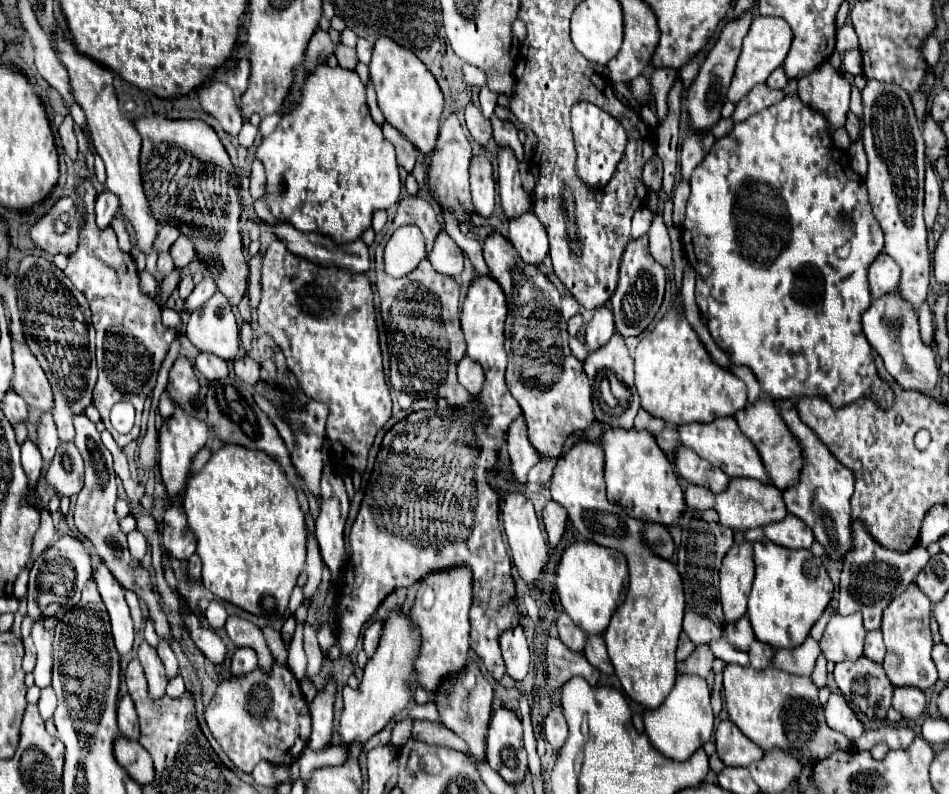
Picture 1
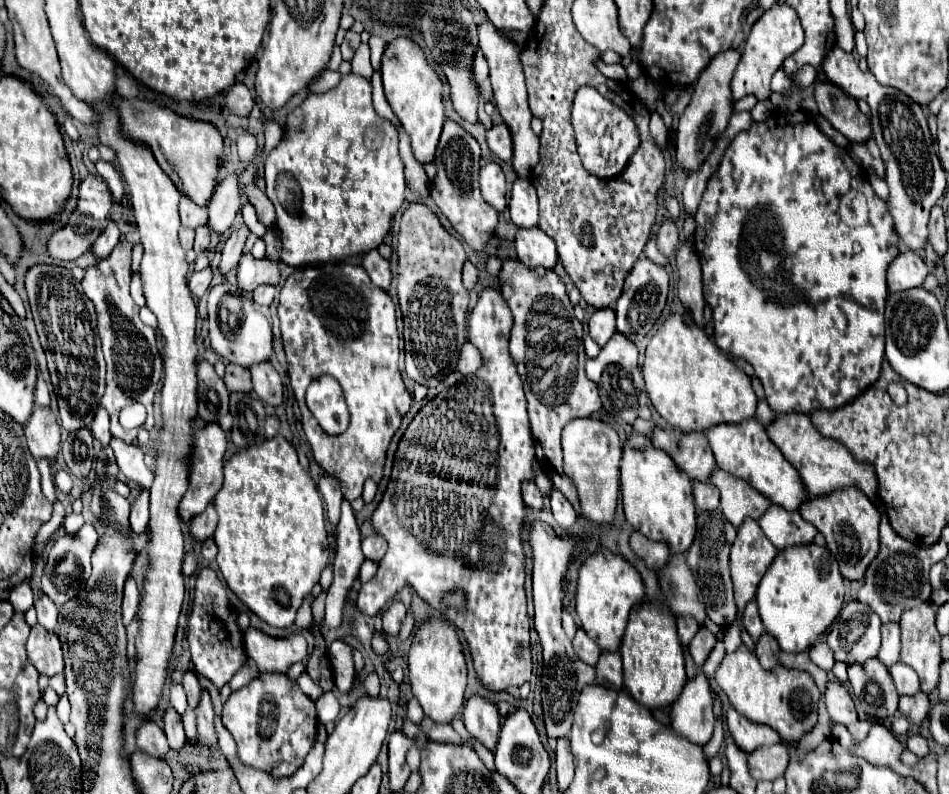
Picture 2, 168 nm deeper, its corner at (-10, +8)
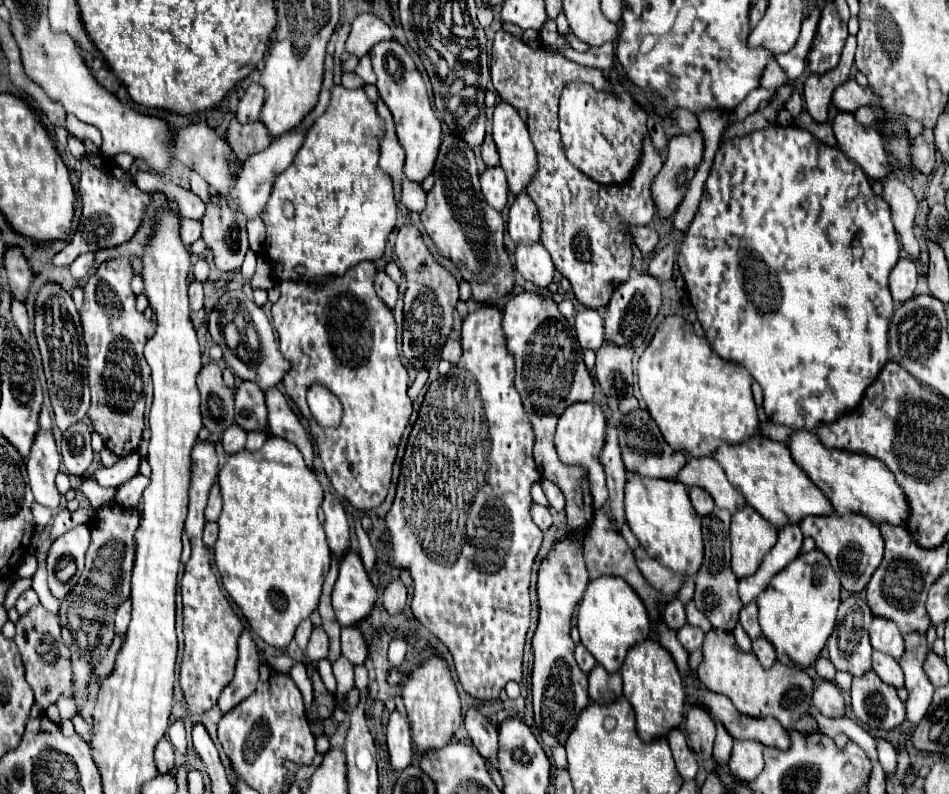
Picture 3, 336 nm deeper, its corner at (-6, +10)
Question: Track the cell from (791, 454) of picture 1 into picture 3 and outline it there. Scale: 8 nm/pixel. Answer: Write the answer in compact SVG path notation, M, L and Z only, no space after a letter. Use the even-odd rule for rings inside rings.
M795 431L789 441L789 451L795 463L807 473L807 477L829 497L837 515L859 513L869 517L875 525L907 525L909 505L903 489L897 485L895 475L879 459L867 459L865 455L827 449L813 433Z

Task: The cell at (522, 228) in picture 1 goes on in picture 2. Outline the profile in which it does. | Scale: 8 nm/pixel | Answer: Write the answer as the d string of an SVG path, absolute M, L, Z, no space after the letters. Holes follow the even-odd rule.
M539 227L519 229L515 235L517 259L527 267L553 269L557 263L557 247L551 237L547 237Z

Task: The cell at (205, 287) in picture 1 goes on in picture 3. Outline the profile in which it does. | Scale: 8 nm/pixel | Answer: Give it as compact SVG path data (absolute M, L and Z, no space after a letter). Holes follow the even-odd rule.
M295 131L295 133L287 133L279 139L275 139L265 151L259 151L255 155L249 157L245 169L241 171L239 179L237 179L237 187L235 187L235 197L231 199L231 207L235 211L241 211L245 213L245 217L255 217L263 211L263 205L267 203L269 199L269 193L273 189L273 183L275 183L275 177L279 173L283 173L287 169L287 165L291 165L291 161L295 159L295 153L301 149L303 145L303 139L305 139L305 133L307 131Z

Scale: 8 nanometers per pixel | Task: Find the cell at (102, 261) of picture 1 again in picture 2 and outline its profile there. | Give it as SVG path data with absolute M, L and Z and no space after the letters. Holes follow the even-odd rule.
M113 249L105 259L99 259L91 267L85 269L83 275L83 291L89 299L93 299L97 309L97 329L107 361L107 391L101 399L101 407L107 409L111 417L111 435L123 439L125 443L133 443L137 439L137 431L127 431L119 423L119 411L123 405L131 405L135 401L143 403L147 411L153 411L153 397L159 389L163 375L163 359L157 347L155 329L143 325L139 319L139 307L129 295L131 283L131 253L129 249Z

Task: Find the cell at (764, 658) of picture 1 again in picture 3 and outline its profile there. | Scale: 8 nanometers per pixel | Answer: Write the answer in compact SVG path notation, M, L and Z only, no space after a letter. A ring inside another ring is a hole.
M759 637L753 641L753 653L757 655L757 659L761 661L763 667L771 667L775 663L775 649L773 649L771 641L767 641L765 637Z

